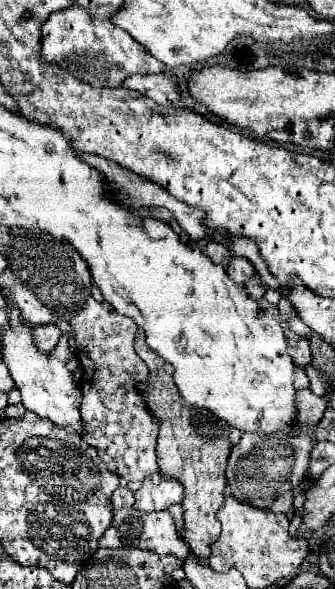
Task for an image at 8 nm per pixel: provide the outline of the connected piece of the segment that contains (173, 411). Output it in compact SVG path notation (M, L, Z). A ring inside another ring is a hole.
M142 333L136 335L134 349L148 367L148 379L140 385L142 391L138 393L144 397L146 409L156 417L160 425L160 433L158 433L160 475L164 479L176 479L184 487L182 541L192 549L192 553L196 553L196 557L208 559L210 545L220 535L220 523L216 519L216 513L224 503L224 489L226 489L224 469L230 453L230 441L228 441L230 427L224 425L222 421L216 421L216 417L192 415L194 411L200 411L200 409L190 407L180 397L172 381L172 365L168 365L146 345Z

